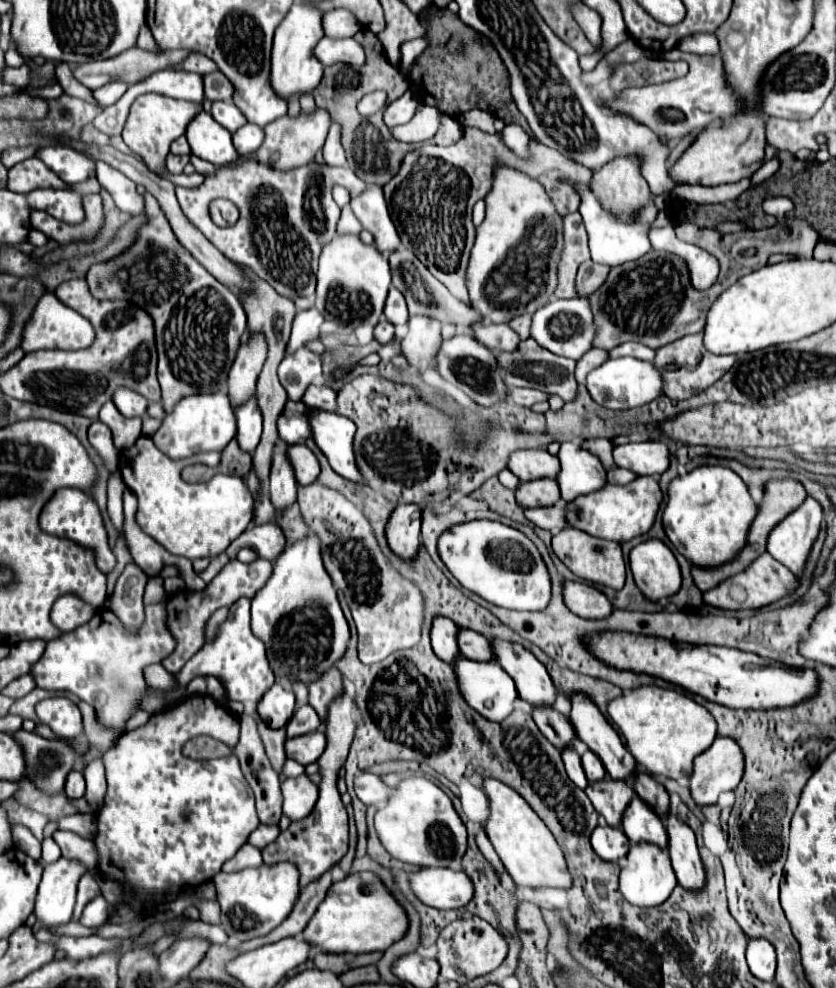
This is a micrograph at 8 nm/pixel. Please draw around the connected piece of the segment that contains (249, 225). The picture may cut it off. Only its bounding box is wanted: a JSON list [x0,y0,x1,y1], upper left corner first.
[176,161,366,299]

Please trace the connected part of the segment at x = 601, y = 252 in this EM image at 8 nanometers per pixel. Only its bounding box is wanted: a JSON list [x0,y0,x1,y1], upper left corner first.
[574,185,674,267]

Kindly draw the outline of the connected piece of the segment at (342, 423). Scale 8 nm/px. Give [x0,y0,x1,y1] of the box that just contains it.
[308,409,362,481]

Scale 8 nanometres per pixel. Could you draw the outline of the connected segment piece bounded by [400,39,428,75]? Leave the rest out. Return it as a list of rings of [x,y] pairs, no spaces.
[[[414,39],[414,41],[402,43],[402,65],[400,65],[400,71],[402,71],[404,75],[410,73],[414,59],[426,49],[426,45],[428,45],[426,39]]]

